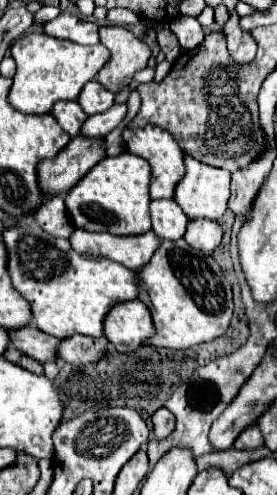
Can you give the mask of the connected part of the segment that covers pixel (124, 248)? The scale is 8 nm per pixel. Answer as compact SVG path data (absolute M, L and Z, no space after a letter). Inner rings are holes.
M74 228L70 234L70 244L78 254L106 256L130 270L140 270L152 258L160 240L152 230L138 236L116 236Z

